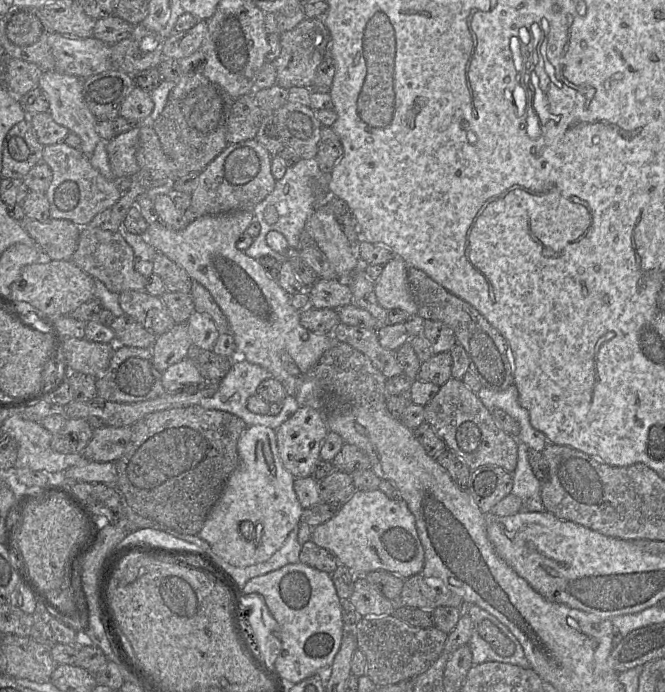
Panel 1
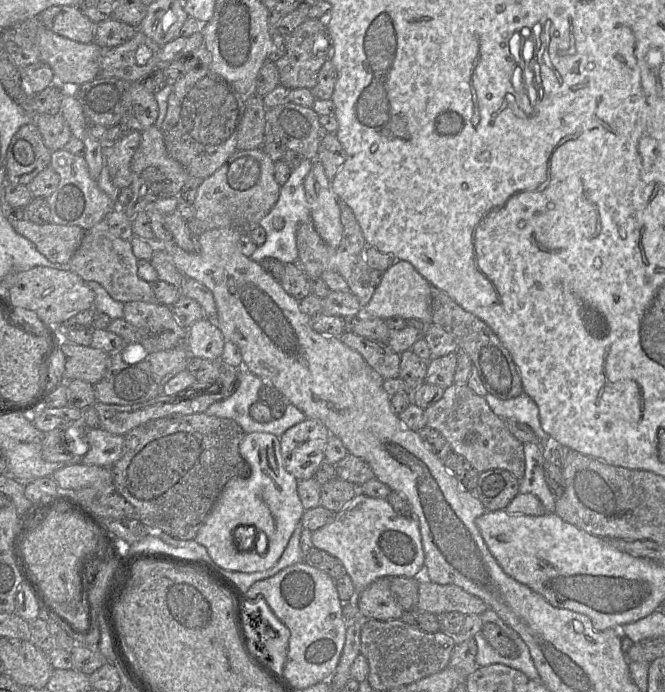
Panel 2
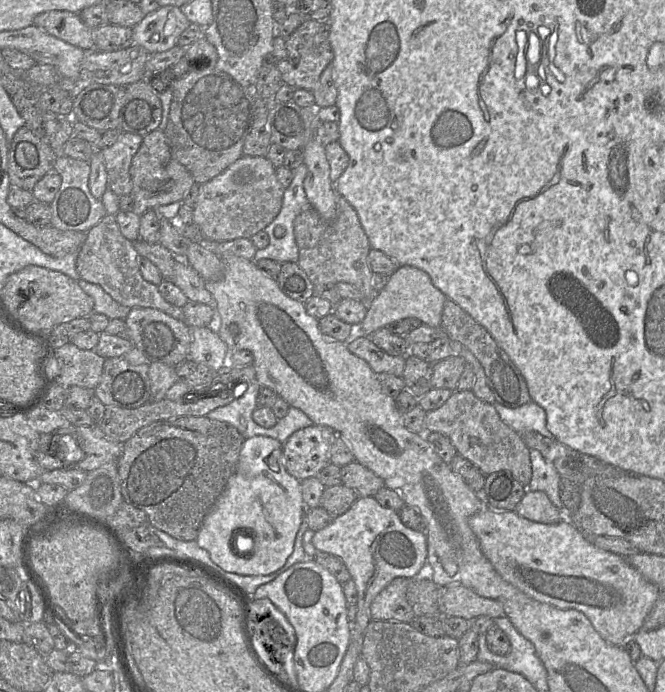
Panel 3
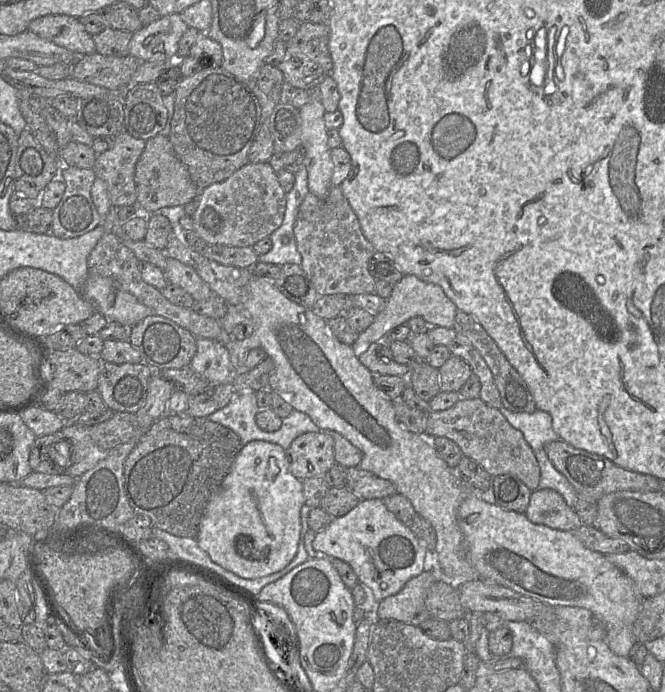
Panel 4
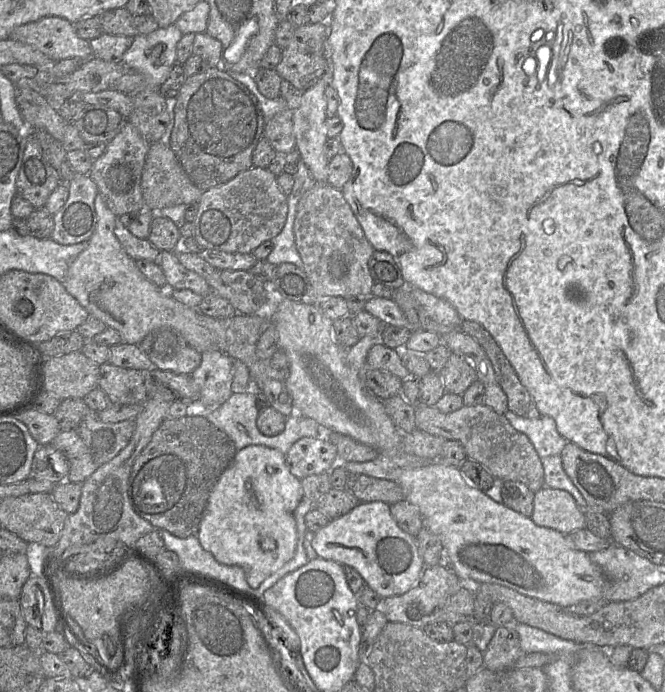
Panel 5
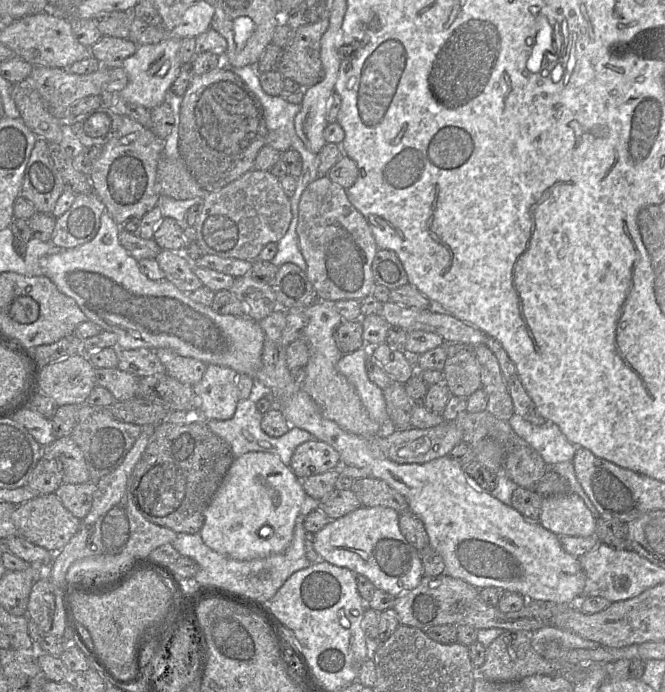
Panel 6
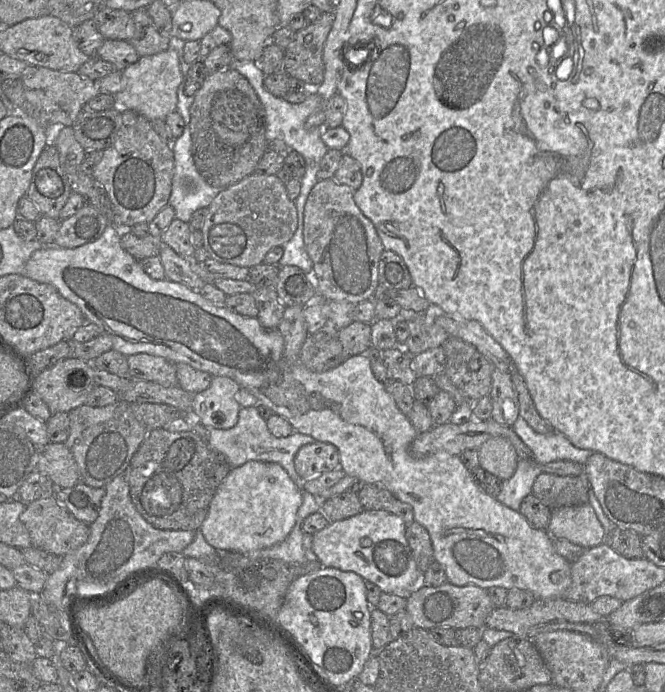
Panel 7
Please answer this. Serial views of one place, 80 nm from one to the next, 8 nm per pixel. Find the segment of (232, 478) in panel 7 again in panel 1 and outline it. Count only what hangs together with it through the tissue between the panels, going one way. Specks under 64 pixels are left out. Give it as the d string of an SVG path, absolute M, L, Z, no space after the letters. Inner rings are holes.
M262 425L248 426L239 438L238 454L239 465L229 477L198 536L210 545L216 555L229 564L247 567L267 561L282 547L292 529L301 523L304 509L294 489L295 477L283 466L278 454L276 430ZM245 520L256 526L253 540L246 539L240 532L240 523Z

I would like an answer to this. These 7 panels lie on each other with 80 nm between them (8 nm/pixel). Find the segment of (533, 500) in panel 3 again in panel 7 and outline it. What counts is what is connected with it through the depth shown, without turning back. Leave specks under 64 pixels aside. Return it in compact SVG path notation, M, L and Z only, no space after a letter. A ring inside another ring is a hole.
M589 503L552 510L547 532L585 549L606 542L606 532Z

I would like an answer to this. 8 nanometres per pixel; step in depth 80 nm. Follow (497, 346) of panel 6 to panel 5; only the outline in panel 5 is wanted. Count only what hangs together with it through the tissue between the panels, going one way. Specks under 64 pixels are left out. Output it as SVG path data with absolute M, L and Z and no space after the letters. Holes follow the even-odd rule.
M462 320L459 329L471 336L486 352L496 379L507 396L508 409L528 419L541 417L528 390L521 383L516 371L491 334L481 324L472 320Z

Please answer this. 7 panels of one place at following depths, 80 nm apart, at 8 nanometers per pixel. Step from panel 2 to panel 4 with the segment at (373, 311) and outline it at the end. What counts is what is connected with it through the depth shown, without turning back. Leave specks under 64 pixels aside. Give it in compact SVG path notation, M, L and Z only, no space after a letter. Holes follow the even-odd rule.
M404 275L393 286L392 293L386 299L383 310L375 315L373 323L359 334L358 339L351 347L353 347L354 353L358 357L372 343L383 341L384 336L390 330L401 324L406 324L410 318L416 316L424 319L430 327L453 328L456 311L456 305L448 298L440 286L425 282L415 275Z

